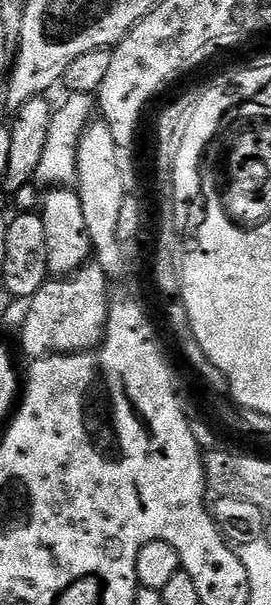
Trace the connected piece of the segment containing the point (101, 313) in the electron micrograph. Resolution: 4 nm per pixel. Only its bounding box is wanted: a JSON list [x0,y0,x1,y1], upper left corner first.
[21,264,110,360]

